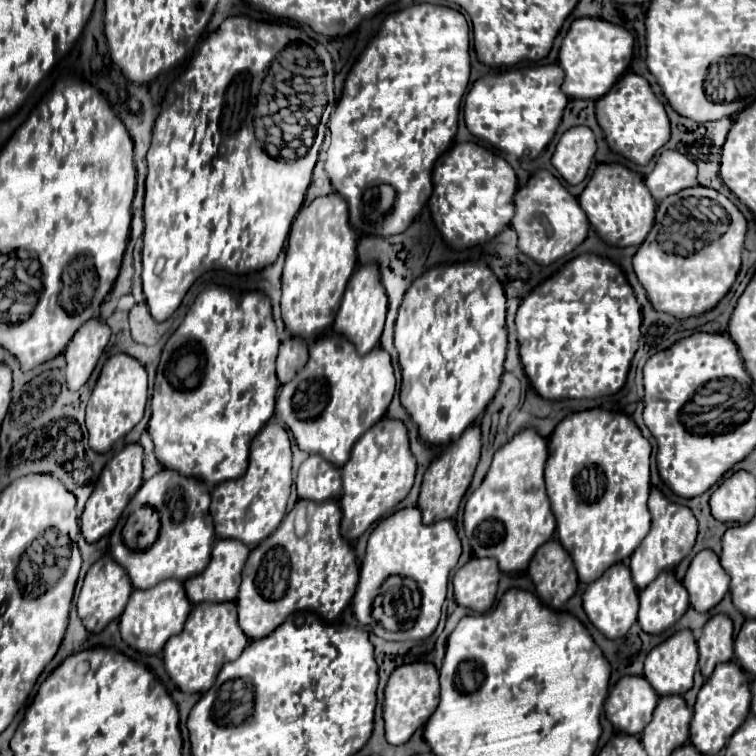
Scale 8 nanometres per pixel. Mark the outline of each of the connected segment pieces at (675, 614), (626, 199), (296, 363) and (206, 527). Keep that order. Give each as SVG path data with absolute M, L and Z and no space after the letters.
M671 571L659 573L659 577L651 581L651 585L639 591L639 601L641 607L637 623L645 633L651 635L669 629L689 607L687 589L681 581L675 579Z
M601 163L593 171L587 187L579 195L581 209L587 213L589 223L595 227L599 237L617 247L641 245L655 221L657 203L645 187L643 179L619 163Z
M289 337L279 347L277 357L277 379L287 383L295 377L295 373L307 363L307 345L299 337Z
M161 469L157 475L147 479L135 497L129 501L127 511L135 507L151 505L161 517L159 539L149 551L131 551L123 545L117 531L111 535L111 555L125 567L135 589L151 589L163 579L185 581L193 575L199 575L211 557L211 547L215 541L213 519L209 515L209 489L203 481L195 477L183 477L173 469Z

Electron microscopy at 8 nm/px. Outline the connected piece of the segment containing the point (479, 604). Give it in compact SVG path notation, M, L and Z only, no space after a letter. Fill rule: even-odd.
M489 557L469 559L453 575L455 601L479 613L489 611L497 595L499 577L501 577L501 571L495 559L489 559Z

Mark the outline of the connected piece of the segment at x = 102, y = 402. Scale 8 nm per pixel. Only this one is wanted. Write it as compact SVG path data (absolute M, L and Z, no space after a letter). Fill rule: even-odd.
M127 353L109 357L87 404L87 431L91 449L97 453L109 451L117 439L125 437L141 421L147 401L148 374L145 367Z

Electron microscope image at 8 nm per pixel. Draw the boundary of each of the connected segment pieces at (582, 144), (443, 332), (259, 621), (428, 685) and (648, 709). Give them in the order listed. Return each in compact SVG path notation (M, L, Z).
M577 125L561 135L551 163L569 185L577 185L587 177L595 151L593 131L585 125Z
M481 263L435 267L407 289L394 328L403 373L399 399L425 443L457 441L495 397L507 351L505 309L499 279Z
M335 501L307 503L309 531L297 537L293 531L293 511L281 525L263 539L247 557L243 581L236 605L238 622L249 639L263 639L279 627L287 615L301 609L313 609L327 621L333 621L349 603L359 581L359 567L351 545L341 537L341 507Z
M409 663L397 667L389 683L385 687L385 703L383 703L383 719L385 719L385 735L391 745L405 743L419 727L427 723L431 713L439 703L439 673L433 663Z
M623 677L605 701L605 715L617 731L639 735L651 721L659 695L645 677Z

